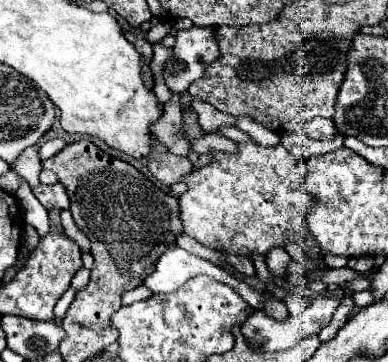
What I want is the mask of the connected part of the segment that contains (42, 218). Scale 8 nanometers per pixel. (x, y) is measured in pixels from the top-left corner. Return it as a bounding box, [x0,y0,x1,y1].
[16,182,50,236]

